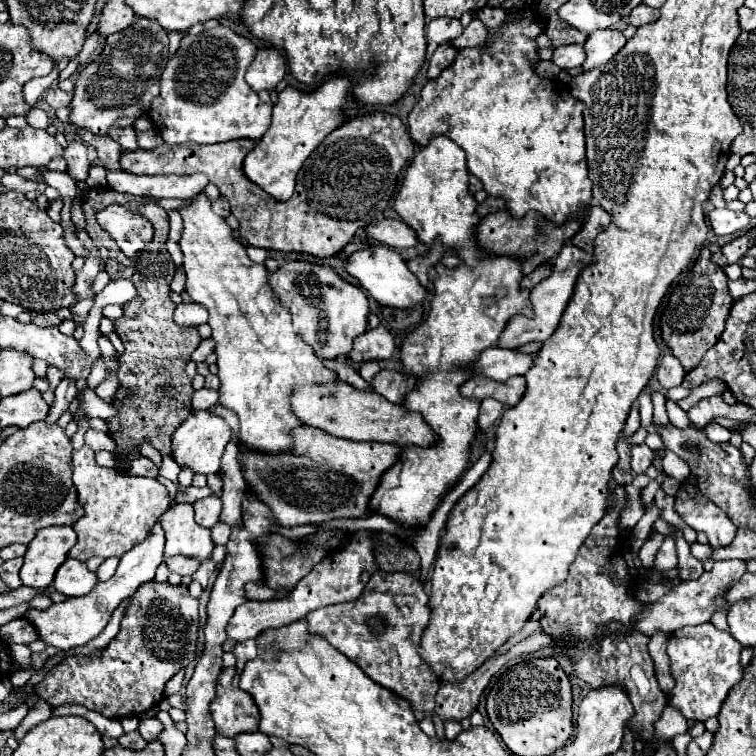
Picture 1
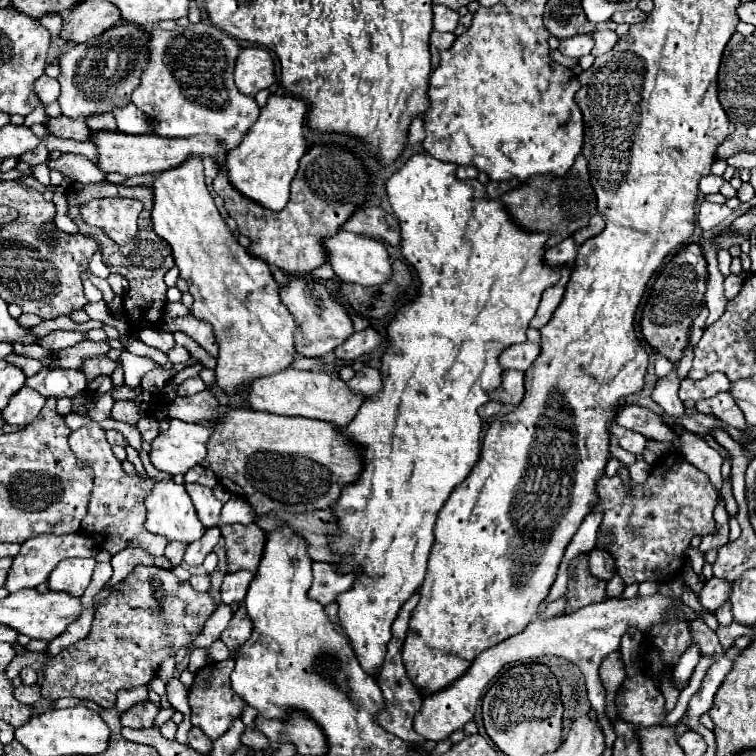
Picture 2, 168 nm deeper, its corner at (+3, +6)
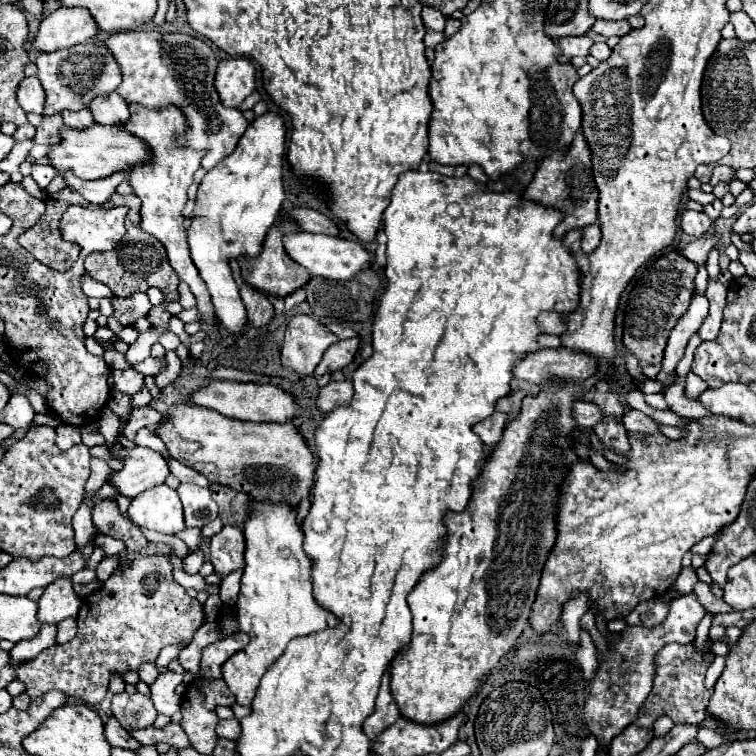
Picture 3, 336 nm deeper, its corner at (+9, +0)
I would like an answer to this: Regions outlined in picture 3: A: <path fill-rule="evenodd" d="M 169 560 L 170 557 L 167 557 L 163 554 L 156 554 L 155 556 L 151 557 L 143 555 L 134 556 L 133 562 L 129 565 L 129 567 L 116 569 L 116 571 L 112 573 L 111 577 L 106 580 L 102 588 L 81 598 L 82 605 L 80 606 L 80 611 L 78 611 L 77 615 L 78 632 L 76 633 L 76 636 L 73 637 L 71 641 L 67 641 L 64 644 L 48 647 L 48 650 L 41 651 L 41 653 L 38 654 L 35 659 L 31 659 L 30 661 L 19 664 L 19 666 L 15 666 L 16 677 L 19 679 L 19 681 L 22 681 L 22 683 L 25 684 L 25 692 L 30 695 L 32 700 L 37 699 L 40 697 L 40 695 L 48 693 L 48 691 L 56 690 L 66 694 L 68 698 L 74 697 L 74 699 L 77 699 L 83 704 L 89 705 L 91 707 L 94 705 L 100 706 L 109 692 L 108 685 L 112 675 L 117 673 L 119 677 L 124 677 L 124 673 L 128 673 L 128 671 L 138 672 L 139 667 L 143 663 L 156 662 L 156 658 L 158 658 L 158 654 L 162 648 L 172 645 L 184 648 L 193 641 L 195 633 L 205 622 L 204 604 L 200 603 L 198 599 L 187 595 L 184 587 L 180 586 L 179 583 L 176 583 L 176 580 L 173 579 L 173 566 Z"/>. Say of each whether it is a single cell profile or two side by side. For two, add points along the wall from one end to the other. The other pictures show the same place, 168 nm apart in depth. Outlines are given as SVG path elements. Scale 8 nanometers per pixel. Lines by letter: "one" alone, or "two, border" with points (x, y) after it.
A: one

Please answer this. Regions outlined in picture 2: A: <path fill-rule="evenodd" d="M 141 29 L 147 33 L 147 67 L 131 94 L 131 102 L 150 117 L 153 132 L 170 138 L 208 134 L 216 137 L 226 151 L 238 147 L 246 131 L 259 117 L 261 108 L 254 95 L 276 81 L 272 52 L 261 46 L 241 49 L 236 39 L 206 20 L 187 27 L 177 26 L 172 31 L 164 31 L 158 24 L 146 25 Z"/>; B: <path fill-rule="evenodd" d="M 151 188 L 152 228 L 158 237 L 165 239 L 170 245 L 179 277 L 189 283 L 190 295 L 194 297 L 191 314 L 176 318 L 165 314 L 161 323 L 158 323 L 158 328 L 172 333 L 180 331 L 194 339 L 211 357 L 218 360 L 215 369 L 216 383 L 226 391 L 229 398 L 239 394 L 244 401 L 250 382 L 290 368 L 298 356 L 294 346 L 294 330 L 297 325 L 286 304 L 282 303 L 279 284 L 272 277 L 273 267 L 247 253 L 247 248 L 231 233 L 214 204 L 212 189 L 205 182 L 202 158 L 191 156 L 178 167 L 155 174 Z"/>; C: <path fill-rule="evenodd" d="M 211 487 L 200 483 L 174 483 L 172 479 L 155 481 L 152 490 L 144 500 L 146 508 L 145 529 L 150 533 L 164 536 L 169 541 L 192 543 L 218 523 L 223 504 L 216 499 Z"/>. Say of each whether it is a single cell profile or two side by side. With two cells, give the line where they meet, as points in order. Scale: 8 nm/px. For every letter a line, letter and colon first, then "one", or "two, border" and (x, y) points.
A: two, border (241, 49), (234, 61), (233, 82), (239, 92), (253, 98)
B: two, border (190, 314), (205, 320), (210, 325), (214, 340), (217, 343), (216, 358)
C: two, border (182, 486), (185, 488), (185, 492), (193, 505), (197, 518), (207, 527)

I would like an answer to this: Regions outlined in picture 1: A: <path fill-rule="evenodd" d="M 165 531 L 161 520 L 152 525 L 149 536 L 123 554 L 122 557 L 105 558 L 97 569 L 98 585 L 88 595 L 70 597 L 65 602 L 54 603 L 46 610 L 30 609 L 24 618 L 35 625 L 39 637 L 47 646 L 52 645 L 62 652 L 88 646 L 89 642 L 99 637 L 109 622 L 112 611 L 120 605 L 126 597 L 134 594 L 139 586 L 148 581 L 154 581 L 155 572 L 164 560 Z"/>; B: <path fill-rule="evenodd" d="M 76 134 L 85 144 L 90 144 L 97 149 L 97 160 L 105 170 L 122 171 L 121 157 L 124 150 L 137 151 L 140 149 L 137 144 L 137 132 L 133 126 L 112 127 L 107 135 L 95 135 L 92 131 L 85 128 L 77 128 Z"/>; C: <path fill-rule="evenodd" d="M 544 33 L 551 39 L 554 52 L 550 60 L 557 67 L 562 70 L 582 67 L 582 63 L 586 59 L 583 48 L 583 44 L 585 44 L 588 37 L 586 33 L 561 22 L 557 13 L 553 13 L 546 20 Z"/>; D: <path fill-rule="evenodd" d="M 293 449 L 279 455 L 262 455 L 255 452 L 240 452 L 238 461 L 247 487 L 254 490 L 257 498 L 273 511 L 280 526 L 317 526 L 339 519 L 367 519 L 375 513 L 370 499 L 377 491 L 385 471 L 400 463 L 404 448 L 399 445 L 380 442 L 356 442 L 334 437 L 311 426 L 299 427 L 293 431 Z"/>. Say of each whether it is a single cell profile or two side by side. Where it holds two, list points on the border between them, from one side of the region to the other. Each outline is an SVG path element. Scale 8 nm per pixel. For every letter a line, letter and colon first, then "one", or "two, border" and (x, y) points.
A: two, border (120, 558), (113, 574), (106, 580), (98, 582)
B: two, border (107, 135), (116, 141), (124, 149)
C: two, border (582, 44), (562, 44), (554, 49)
D: one

